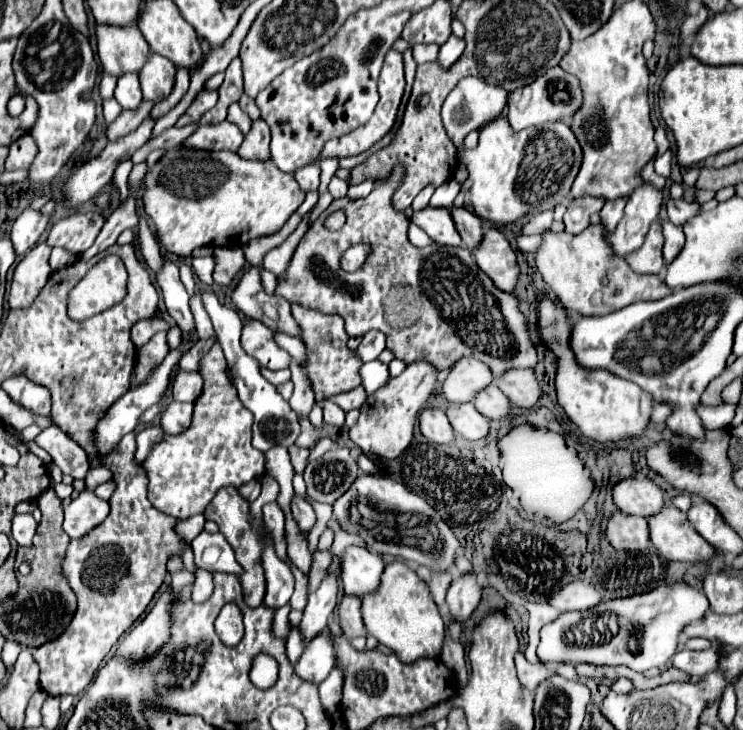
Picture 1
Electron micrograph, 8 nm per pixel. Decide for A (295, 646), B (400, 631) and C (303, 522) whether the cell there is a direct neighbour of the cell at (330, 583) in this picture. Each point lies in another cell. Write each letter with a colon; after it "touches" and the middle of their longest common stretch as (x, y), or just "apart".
A: touches (302, 633)
B: apart
C: apart

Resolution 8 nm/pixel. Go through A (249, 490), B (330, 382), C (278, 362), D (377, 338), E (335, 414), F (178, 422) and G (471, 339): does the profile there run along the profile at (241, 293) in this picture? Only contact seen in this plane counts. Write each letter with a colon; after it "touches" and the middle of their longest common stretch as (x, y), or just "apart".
A: apart
B: touches (294, 320)
C: touches (261, 322)
D: apart
E: apart
F: apart
G: touches (283, 297)

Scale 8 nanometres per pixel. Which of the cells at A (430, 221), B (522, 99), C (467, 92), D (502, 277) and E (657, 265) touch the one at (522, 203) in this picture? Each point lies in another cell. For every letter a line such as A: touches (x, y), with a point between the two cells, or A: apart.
A: touches (453, 221)
B: touches (533, 125)
C: touches (490, 122)
D: touches (481, 239)
E: apart

